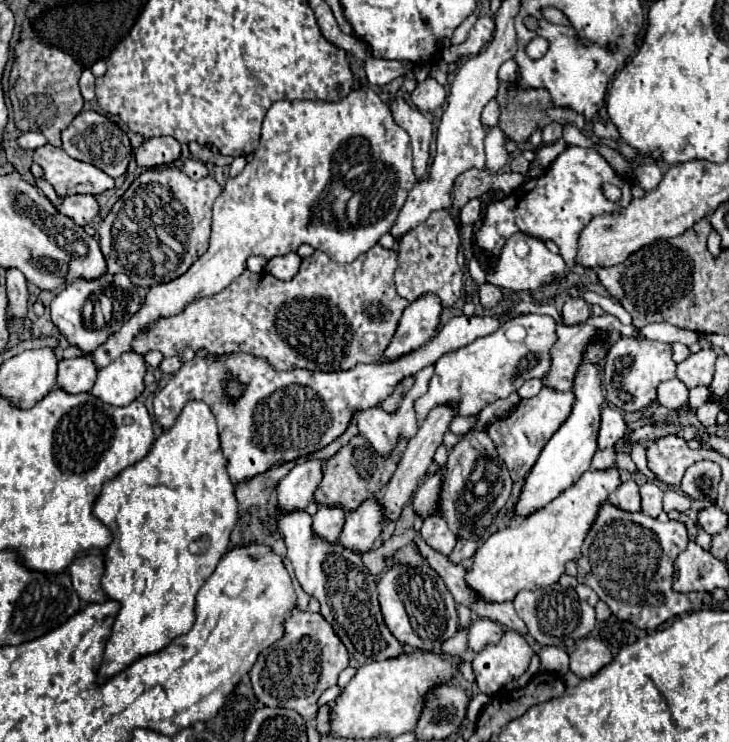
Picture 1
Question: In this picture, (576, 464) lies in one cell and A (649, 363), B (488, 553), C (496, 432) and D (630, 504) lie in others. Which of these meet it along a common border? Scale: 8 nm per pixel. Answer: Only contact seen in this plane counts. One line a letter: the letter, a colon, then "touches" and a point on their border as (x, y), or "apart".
A: touches (602, 366)
B: touches (555, 498)
C: touches (553, 434)
D: apart

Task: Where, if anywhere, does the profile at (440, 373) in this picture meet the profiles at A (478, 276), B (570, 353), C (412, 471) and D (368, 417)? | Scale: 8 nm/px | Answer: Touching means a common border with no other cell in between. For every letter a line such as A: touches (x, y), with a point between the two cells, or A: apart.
A: apart
B: touches (550, 352)
C: touches (441, 404)
D: touches (422, 395)

